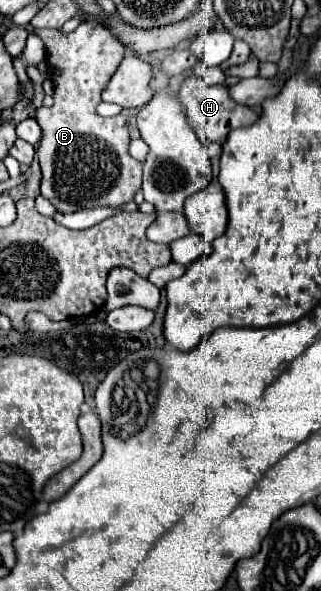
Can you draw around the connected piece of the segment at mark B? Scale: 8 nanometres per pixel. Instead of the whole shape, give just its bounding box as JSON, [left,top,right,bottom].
[35,21,141,213]

